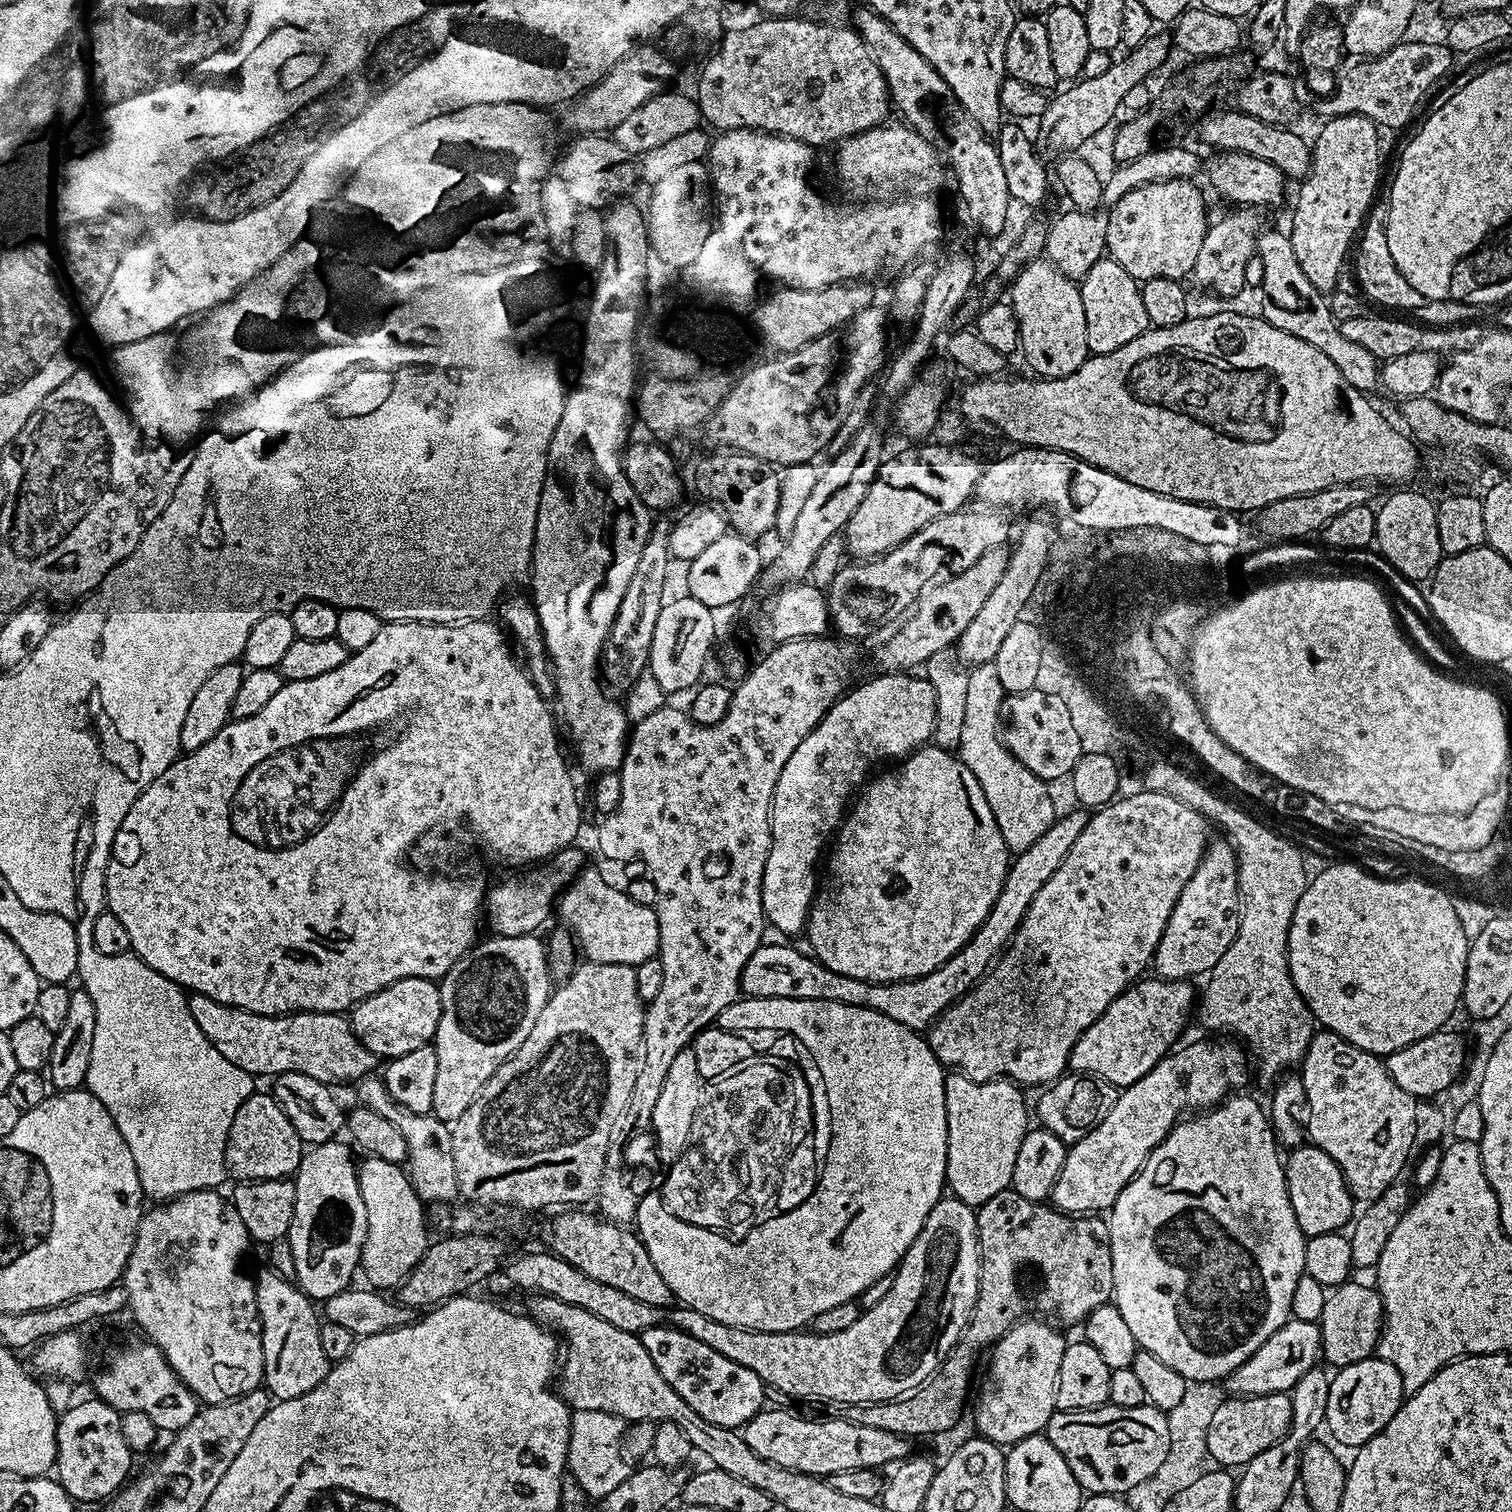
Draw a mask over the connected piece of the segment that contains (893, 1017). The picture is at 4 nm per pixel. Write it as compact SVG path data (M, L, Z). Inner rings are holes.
M1075 810L1057 815L1056 822L1030 846L1030 850L1019 853L1009 863L1008 873L1002 882L1002 890L990 910L990 914L982 922L982 926L964 943L964 949L954 954L938 970L916 980L895 980L885 984L872 984L862 978L846 978L846 974L834 974L825 964L821 964L815 956L807 951L799 952L788 944L761 943L754 954L750 954L750 962L740 975L740 991L744 996L761 996L762 998L798 998L799 1000L825 1000L826 1002L842 1002L850 1006L862 1006L870 1010L878 1010L878 1014L886 1014L893 1025L901 1028L913 1028L923 1033L931 1028L936 1017L940 1016L963 998L973 986L979 984L990 969L1000 959L1005 948L1012 943L1012 935L1018 930L1030 902L1034 902L1034 894L1046 886L1050 874L1058 870L1062 858L1074 846L1074 838L1082 834L1088 825L1089 813Z

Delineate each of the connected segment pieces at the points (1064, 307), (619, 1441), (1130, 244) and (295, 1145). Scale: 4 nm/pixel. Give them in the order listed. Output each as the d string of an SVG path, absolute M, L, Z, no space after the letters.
M1037 258L1025 264L1011 281L1012 297L1010 303L1018 318L1020 331L1019 351L1024 352L1024 360L1033 368L1035 375L1040 378L1057 380L1063 376L1074 374L1078 366L1082 366L1090 355L1086 342L1086 310L1082 310L1082 294L1080 285L1075 280L1066 278L1046 258Z
M602 1410L572 1412L567 1471L593 1501L600 1500L606 1494L610 1494L610 1490L626 1482L630 1460L622 1451L625 1431L626 1421L620 1416L606 1414Z
M1171 180L1170 182L1154 182L1146 186L1138 186L1130 190L1116 204L1111 205L1106 226L1106 252L1111 259L1126 270L1137 282L1150 278L1170 278L1183 281L1192 276L1194 262L1198 262L1198 249L1202 246L1202 238L1206 238L1210 217L1204 205L1204 196L1195 188L1192 180Z
M253 1094L242 1102L234 1122L230 1126L228 1141L224 1147L224 1160L228 1163L229 1173L237 1181L245 1180L283 1180L291 1177L300 1167L306 1145L300 1139L298 1130L286 1118L280 1103L271 1094Z

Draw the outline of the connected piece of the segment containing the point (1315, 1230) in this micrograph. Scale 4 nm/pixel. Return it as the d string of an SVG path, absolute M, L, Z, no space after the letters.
M1301 1146L1291 1149L1286 1156L1286 1175L1290 1206L1294 1206L1298 1226L1305 1237L1341 1231L1345 1227L1343 1224L1347 1225L1353 1219L1354 1197L1348 1190L1342 1170L1336 1165L1334 1158L1330 1158L1330 1154L1326 1154L1321 1148Z

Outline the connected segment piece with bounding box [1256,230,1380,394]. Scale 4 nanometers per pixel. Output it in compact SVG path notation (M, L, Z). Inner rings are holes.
M1261 231L1256 250L1262 258L1259 291L1264 292L1264 297L1260 300L1259 311L1263 319L1278 330L1286 330L1286 334L1294 334L1294 338L1302 338L1302 342L1310 342L1314 350L1322 350L1322 354L1326 354L1326 358L1330 358L1330 362L1338 366L1338 374L1342 374L1342 378L1346 378L1350 386L1354 386L1359 392L1371 393L1371 388L1377 387L1380 378L1376 356L1370 354L1370 350L1362 350L1362 346L1350 342L1350 338L1340 332L1339 323L1332 316L1329 297L1317 290L1314 282L1306 278L1302 266L1298 266L1291 235L1287 231Z

